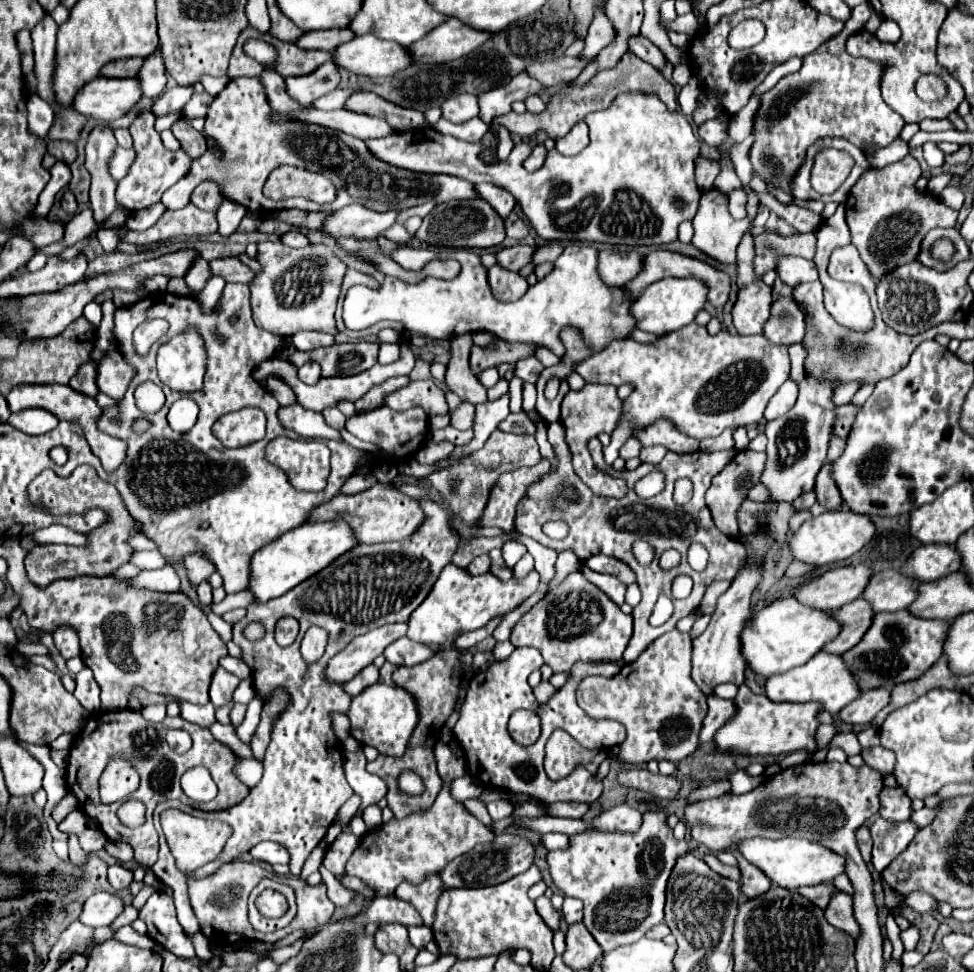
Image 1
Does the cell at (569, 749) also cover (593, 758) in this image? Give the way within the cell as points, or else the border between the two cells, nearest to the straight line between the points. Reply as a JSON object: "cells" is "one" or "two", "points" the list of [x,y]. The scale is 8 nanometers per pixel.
{"cells":"one","points":[[580,756]]}

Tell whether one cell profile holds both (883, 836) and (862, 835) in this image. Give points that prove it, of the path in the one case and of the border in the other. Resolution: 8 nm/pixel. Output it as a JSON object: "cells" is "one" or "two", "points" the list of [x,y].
{"cells":"two","points":[[869,829],[871,837],[873,838],[871,862]]}

